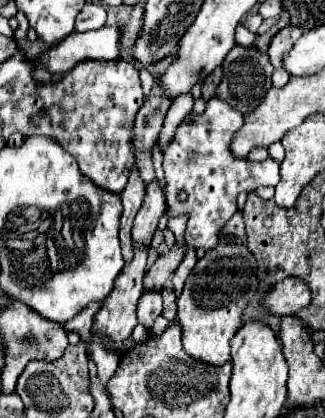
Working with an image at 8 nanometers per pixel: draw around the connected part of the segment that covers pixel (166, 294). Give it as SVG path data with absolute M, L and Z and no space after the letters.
M163 289L163 317L173 323L175 321L175 313L177 313L177 303L175 303L175 293L171 289Z

